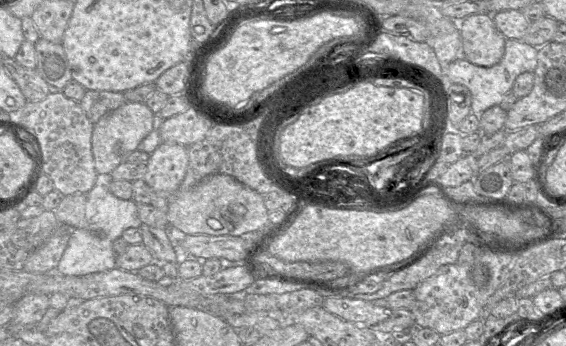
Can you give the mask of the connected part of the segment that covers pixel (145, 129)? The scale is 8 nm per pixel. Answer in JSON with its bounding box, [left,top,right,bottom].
[91,102,157,174]

